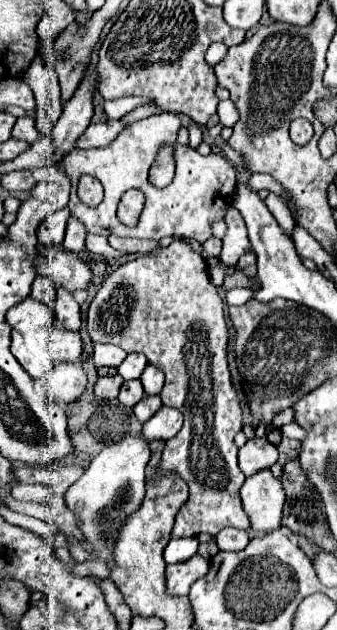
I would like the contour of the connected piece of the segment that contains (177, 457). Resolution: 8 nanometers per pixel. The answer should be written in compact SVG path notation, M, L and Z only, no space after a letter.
M173 242L157 254L145 254L119 266L103 280L91 300L87 330L93 342L115 344L125 352L143 352L149 364L155 364L165 374L165 386L161 392L163 404L175 406L183 414L183 428L165 444L163 460L159 464L159 472L179 472L189 484L189 500L179 510L171 536L197 536L199 532L217 536L217 532L227 526L249 530L249 518L239 498L239 488L245 476L237 466L233 436L241 430L241 408L227 368L227 324L223 318L223 300L209 278L203 256L185 242Z

